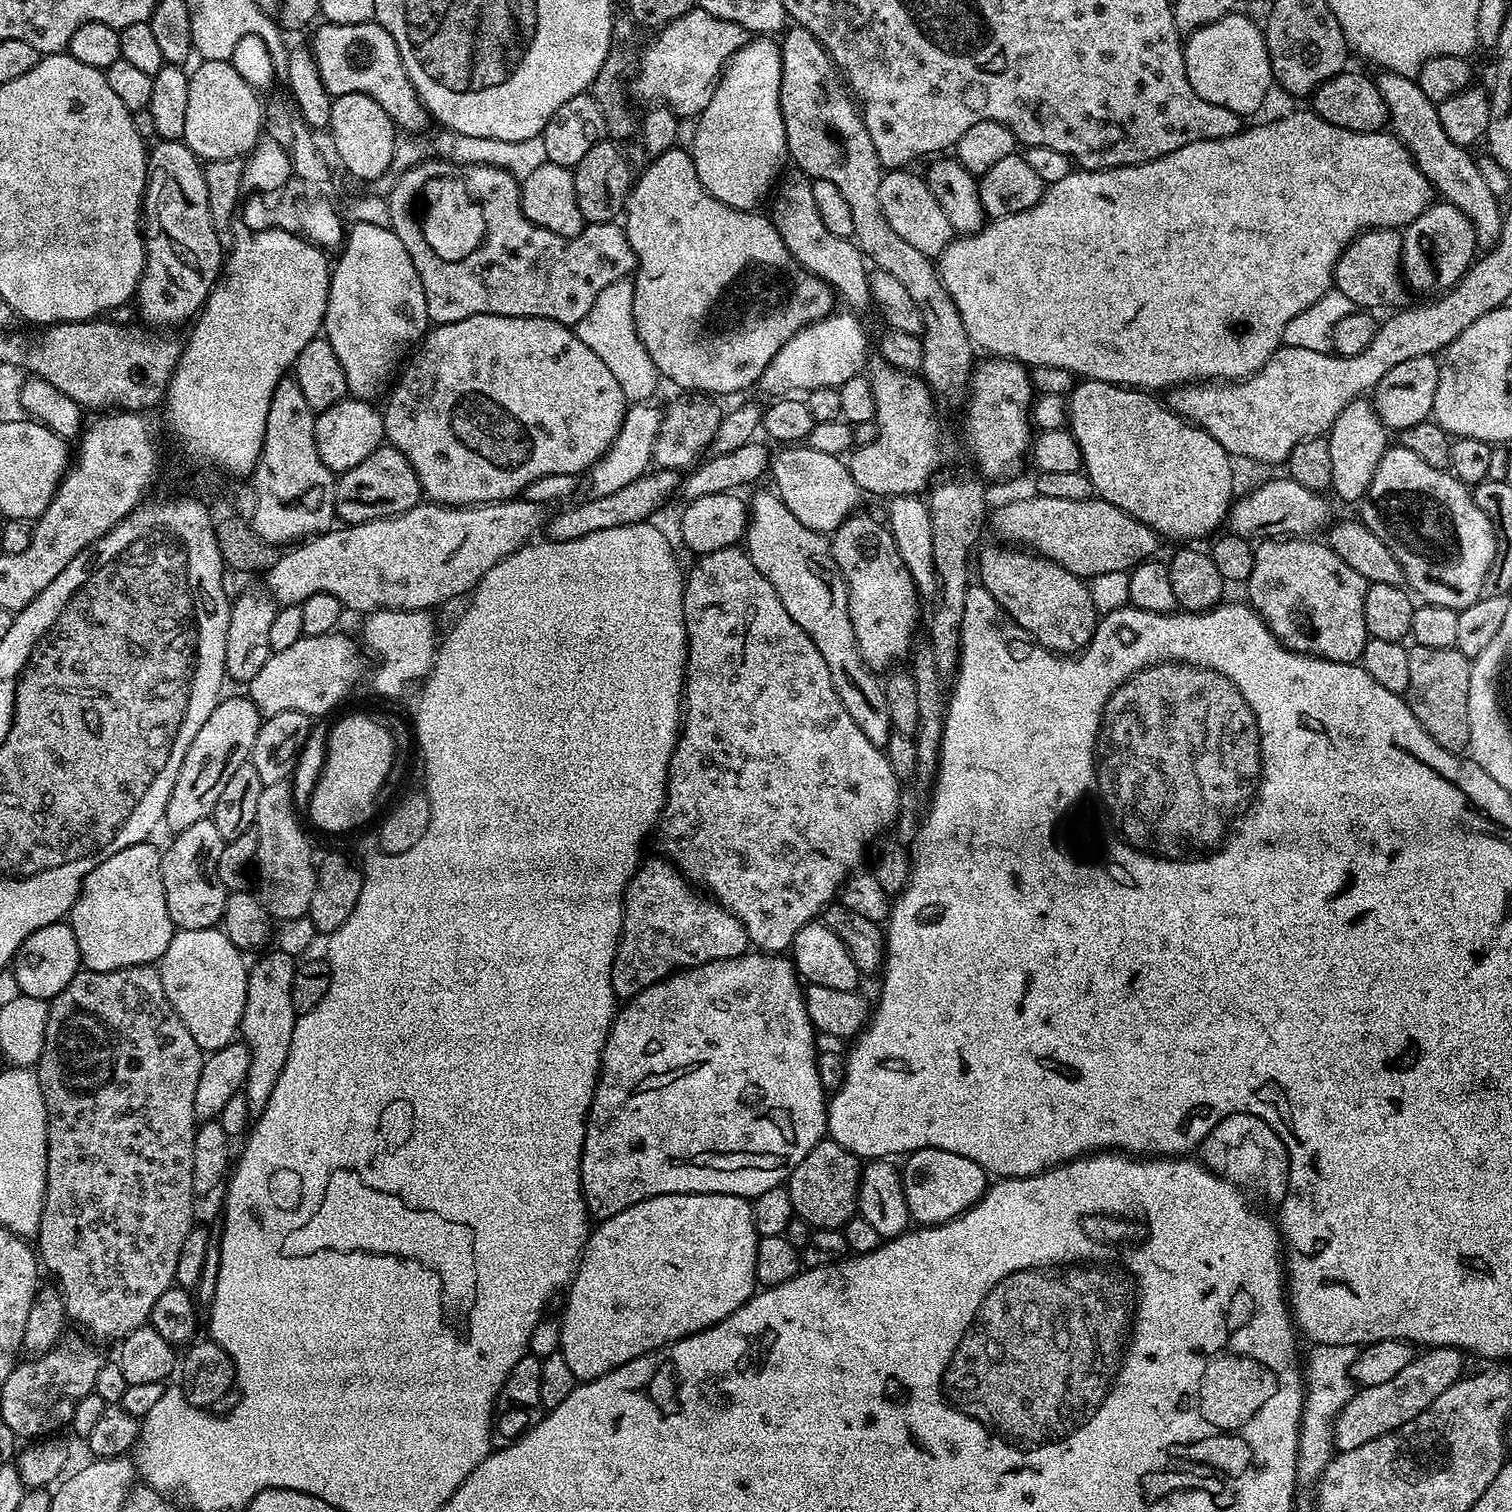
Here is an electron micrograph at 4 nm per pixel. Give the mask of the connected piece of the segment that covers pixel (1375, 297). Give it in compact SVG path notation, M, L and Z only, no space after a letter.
M1373 228L1360 233L1338 258L1334 288L1341 291L1360 310L1377 310L1383 304L1403 305L1404 292L1406 293L1400 262L1403 241L1403 235L1395 228Z

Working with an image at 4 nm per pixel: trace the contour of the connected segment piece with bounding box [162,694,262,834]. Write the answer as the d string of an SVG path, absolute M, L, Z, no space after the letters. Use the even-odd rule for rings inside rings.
M225 695L214 706L210 718L202 722L202 730L194 734L194 742L190 742L186 758L182 758L178 778L174 778L174 790L170 790L162 821L163 827L169 828L169 833L181 832L194 826L194 822L202 822L211 817L214 806L222 795L222 790L226 790L226 782L230 782L234 770L249 763L261 723L260 711L247 695Z

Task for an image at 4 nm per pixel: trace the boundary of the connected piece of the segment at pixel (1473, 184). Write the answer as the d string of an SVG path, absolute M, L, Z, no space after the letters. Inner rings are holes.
M1381 71L1379 75L1375 77L1375 82L1388 107L1391 131L1408 147L1412 159L1432 181L1432 187L1437 193L1452 192L1451 203L1457 206L1472 204L1470 215L1476 225L1476 243L1484 250L1493 248L1500 237L1502 208L1496 205L1499 204L1498 198L1486 182L1485 169L1476 165L1475 158L1468 153L1471 151L1465 145L1455 144L1446 138L1442 122L1438 122L1437 104L1422 94L1415 79L1397 72Z

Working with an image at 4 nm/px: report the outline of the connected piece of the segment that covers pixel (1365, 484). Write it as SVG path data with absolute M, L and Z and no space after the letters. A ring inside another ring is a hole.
M1361 398L1350 402L1342 414L1332 424L1326 434L1330 446L1330 474L1332 475L1331 491L1336 492L1340 500L1363 501L1368 492L1370 482L1374 482L1374 474L1378 470L1378 462L1382 462L1385 452L1390 447L1389 429L1376 416L1376 406L1371 399Z

